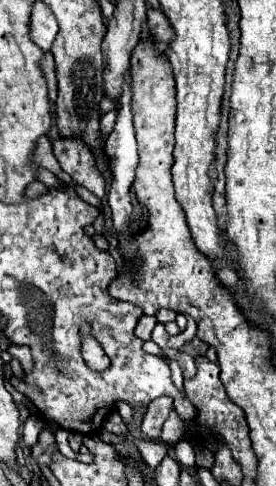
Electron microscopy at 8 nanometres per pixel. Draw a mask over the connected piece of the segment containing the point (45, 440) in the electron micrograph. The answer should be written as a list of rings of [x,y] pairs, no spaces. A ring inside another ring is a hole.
[[[43,429],[41,433],[39,433],[39,443],[33,447],[33,457],[37,457],[37,455],[41,455],[47,447],[51,447],[51,445],[55,445],[55,437],[53,437],[53,433],[49,431],[49,429]]]

